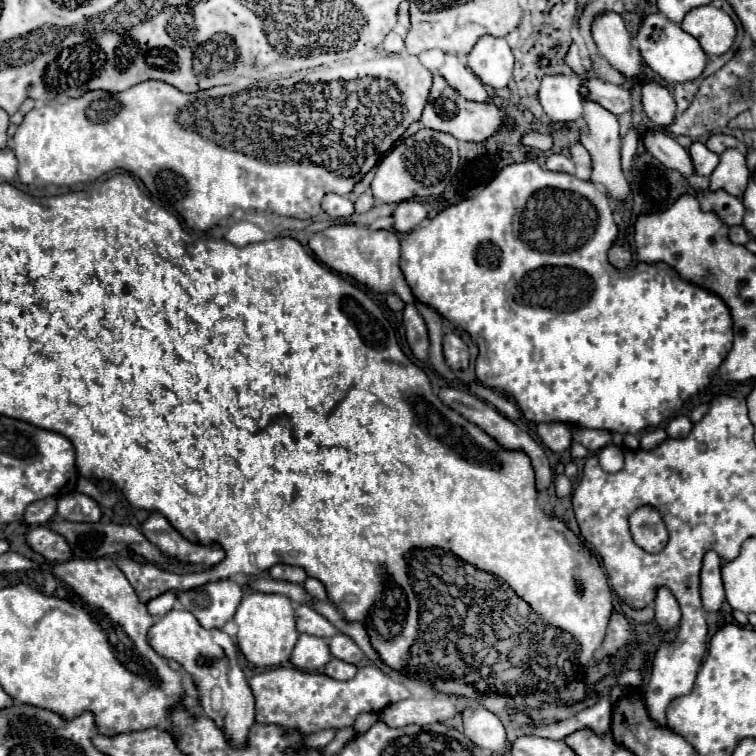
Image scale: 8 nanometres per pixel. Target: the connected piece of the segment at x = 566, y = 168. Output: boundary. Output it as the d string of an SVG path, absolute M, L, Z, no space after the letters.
M552 154L546 160L546 168L552 172L566 172L566 174L574 174L574 162L562 154Z

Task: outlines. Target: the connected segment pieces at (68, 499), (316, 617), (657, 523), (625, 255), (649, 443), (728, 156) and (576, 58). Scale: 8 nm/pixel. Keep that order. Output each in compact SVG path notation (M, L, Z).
M72 492L58 498L58 516L70 522L98 522L100 506L86 494Z
M300 604L296 608L296 628L302 634L310 634L318 638L332 638L338 632L332 622L328 622L320 612L316 612L308 604Z
M640 506L630 514L630 534L646 552L660 552L668 542L668 530L654 506Z
M618 244L612 246L610 252L608 252L608 260L610 260L612 266L616 266L616 268L624 268L624 266L628 266L628 264L630 264L630 258L632 258L630 250L626 250L626 248L618 246Z
M656 428L656 430L650 430L646 434L642 434L640 438L640 448L642 450L652 450L656 446L660 446L660 442L664 442L668 436L666 436L666 430L662 428Z
M728 148L720 154L716 170L710 174L710 190L724 190L736 198L742 198L748 182L746 156L738 148Z
M576 42L570 44L564 62L566 62L576 74L580 74L580 76L586 74L586 68L584 68L584 64L582 64L582 56L580 56L580 50L578 50L578 44L576 44Z

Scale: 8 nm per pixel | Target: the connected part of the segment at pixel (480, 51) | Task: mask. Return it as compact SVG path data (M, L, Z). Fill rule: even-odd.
M482 36L468 54L468 68L492 88L506 88L512 76L514 56L504 38Z

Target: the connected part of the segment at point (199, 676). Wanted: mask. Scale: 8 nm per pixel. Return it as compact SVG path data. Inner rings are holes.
M170 610L148 630L150 646L166 660L176 660L194 680L202 710L208 718L228 734L230 746L244 746L248 742L248 730L254 726L254 696L248 680L238 664L234 640L222 630L206 630L188 610Z

